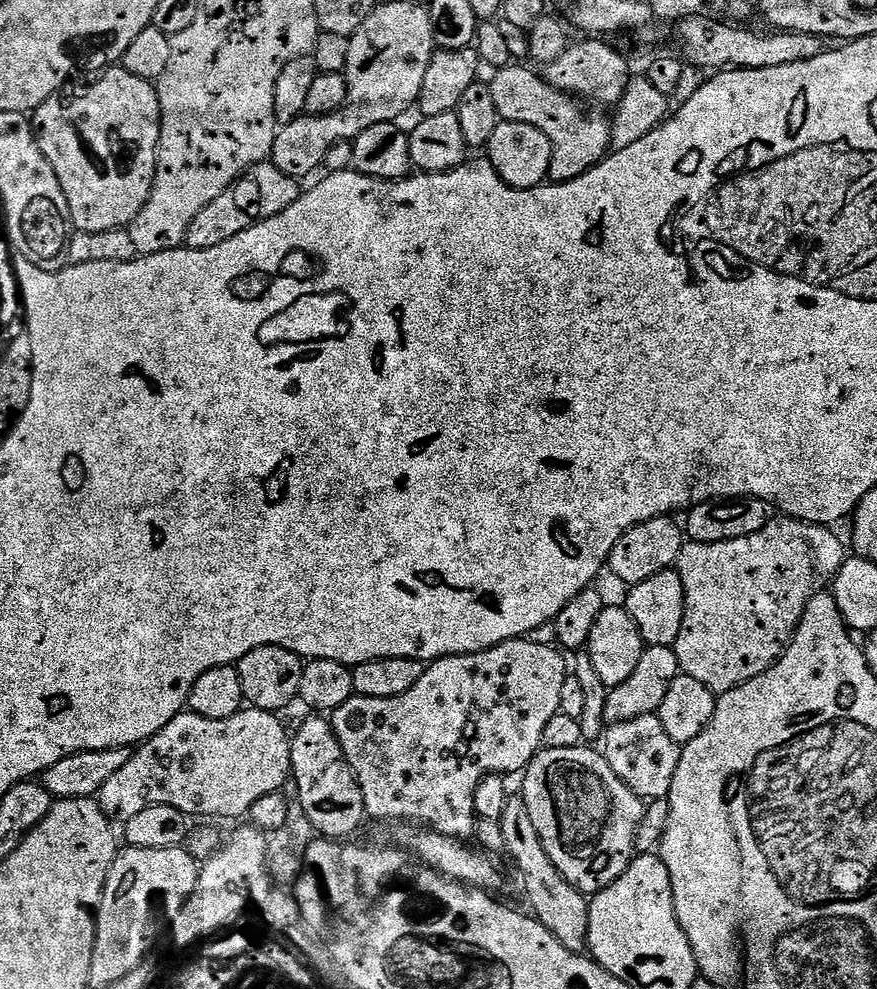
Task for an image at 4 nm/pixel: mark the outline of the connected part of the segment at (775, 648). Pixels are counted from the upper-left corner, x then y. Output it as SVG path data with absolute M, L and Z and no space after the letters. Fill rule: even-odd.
M781 515L779 519L769 519L768 524L762 526L762 530L758 530L758 534L746 534L746 538L730 538L726 542L694 542L693 540L688 540L682 546L682 550L676 559L674 568L675 571L680 573L682 586L684 587L682 630L678 630L678 638L674 645L677 661L680 663L679 671L683 675L695 678L697 682L702 682L702 686L706 686L717 694L734 690L738 686L750 682L750 678L758 678L758 674L770 670L770 666L776 664L776 659L783 654L785 648L791 642L793 634L796 633L796 627L799 626L800 620L804 616L804 611L810 602L810 598L821 587L820 580L826 579L825 581L827 581L829 578L835 577L836 571L844 565L846 559L844 544L832 533L835 531L831 527L823 524L807 524L785 515Z

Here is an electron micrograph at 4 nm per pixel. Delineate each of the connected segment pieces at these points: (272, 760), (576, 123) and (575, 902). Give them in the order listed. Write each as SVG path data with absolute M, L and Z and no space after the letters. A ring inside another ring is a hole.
M251 706L241 708L238 714L234 714L230 718L218 718L217 720L214 718L202 718L191 710L180 712L169 724L162 726L162 730L158 730L158 734L154 734L149 740L139 745L133 751L130 762L126 762L126 766L122 766L122 770L117 770L107 780L106 786L102 786L98 797L100 809L107 814L109 820L120 826L123 826L126 822L130 822L130 818L134 818L134 814L138 814L141 810L146 810L148 804L174 806L178 810L182 810L185 816L189 818L195 818L195 816L247 817L250 806L254 806L254 802L258 802L258 798L262 798L265 794L270 794L271 792L280 791L283 783L292 775L292 742L290 732L289 729L284 729L284 724L280 719L281 717L277 713L264 712L261 708L253 708Z
M516 67L501 68L493 75L496 77L491 77L490 83L494 94L494 106L498 106L498 114L501 120L526 122L530 126L542 130L542 134L546 134L546 138L550 138L550 146L552 147L552 171L550 176L553 181L559 182L578 178L609 155L612 143L612 125L609 117L607 115L604 117L600 113L603 111L592 110L596 112L587 112L584 109L587 107L577 97L569 96L567 92L561 91L545 77L544 81L538 73L531 72L528 68Z
M509 798L506 810L502 810L500 819L505 846L503 851L516 863L520 876L524 879L524 896L528 899L531 915L536 921L566 950L583 953L588 947L588 927L590 914L588 913L589 897L578 891L550 862L550 854L546 854L546 846L542 846L542 838L538 838L538 830L534 830L534 821L530 818L530 810L526 810L526 802L522 798Z

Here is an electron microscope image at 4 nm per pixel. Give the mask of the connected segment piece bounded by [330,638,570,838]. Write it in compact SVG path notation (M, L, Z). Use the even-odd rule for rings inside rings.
M527 638L507 640L485 652L475 652L465 656L444 656L440 660L431 661L425 667L422 678L418 678L418 682L414 682L414 686L410 686L406 694L398 694L394 698L366 698L353 694L347 702L331 713L330 719L334 734L342 746L342 754L346 762L350 762L362 786L365 813L376 820L409 820L410 823L416 824L412 826L423 826L443 836L471 837L478 819L474 810L474 790L478 790L482 778L493 774L509 774L508 772L523 773L540 751L542 730L546 730L550 718L554 718L554 714L560 710L562 682L570 675L569 661L564 661L563 655L565 656L563 651L553 646L538 646Z

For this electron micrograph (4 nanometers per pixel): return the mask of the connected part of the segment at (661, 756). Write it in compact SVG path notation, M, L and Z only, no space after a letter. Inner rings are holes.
M653 713L611 723L605 729L603 744L605 749L603 748L602 754L607 758L608 765L618 774L618 778L626 782L628 788L635 790L637 796L650 800L667 797L674 771L678 768L678 762L681 761L683 749L680 744L670 738L670 734L666 733L659 715Z

